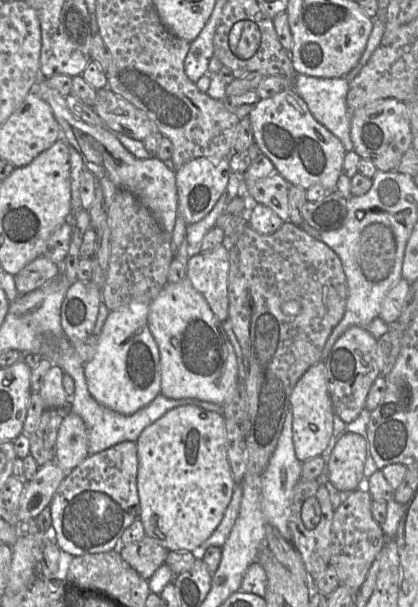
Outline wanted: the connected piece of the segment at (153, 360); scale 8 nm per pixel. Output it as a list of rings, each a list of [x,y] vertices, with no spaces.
[[[132,303],[132,304],[123,306],[115,311],[110,311],[98,338],[96,353],[93,359],[88,363],[86,363],[84,366],[86,383],[88,386],[88,390],[90,394],[93,396],[93,398],[102,406],[122,415],[134,414],[138,410],[142,409],[143,407],[151,403],[155,399],[155,397],[160,394],[160,391],[161,391],[161,370],[160,370],[159,351],[158,351],[157,344],[148,327],[149,307],[150,305],[146,303]]]

